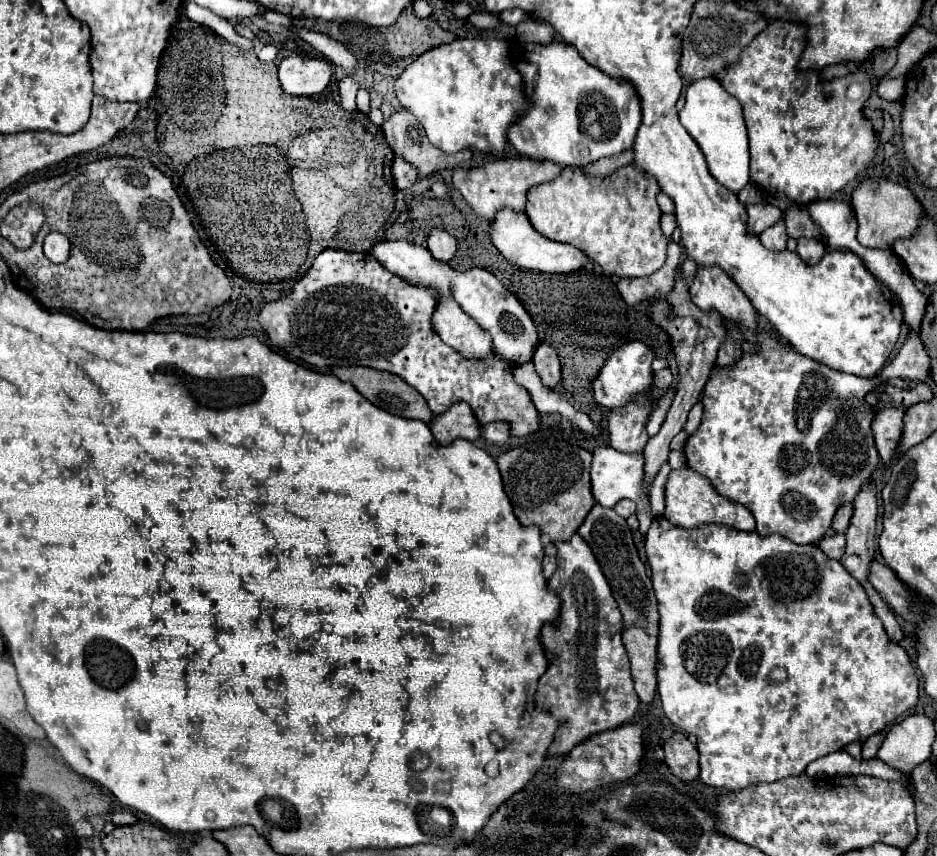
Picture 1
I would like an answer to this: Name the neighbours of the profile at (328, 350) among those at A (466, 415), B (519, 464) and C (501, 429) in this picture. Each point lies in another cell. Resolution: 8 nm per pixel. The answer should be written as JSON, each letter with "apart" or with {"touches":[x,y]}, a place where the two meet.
{"A":{"touches":[463,402]},"B":{"touches":[540,425]},"C":{"touches":[502,421]}}

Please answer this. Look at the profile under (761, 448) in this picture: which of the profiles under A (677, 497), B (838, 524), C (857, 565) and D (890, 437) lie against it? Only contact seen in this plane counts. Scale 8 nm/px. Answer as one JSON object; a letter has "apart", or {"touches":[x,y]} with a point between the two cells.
{"A":{"touches":[724,496]},"B":{"touches":[838,510]},"C":{"touches":[859,490]},"D":{"touches":[873,437]}}

